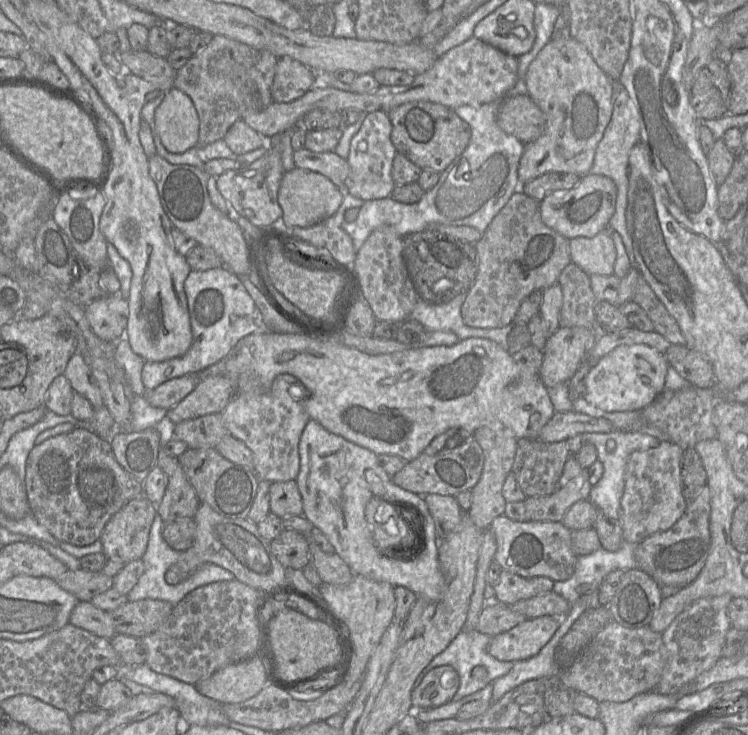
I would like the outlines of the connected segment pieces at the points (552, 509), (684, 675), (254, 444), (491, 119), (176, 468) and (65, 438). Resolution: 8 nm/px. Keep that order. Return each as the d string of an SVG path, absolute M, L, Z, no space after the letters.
M570 455L558 481L558 487L549 495L526 497L524 500L530 521L562 521L567 510L580 500L589 499L591 483L588 469L583 468L574 455Z
M729 594L700 598L681 612L662 632L667 661L658 684L651 691L663 695L676 694L719 660L726 635L732 627L728 616L728 605L732 599Z
M279 374L268 392L237 394L221 412L228 434L242 441L253 453L253 471L259 481L295 480L299 473L298 444L310 417L301 403L289 394L289 387L295 383L301 383L295 376Z
M500 102L466 104L454 109L455 113L471 128L470 142L465 151L439 175L437 184L424 192L418 202L405 204L390 196L375 200L362 200L344 192L343 201L334 214L335 222L352 238L357 252L368 236L382 225L392 226L400 236L420 232L429 225L471 226L484 233L494 217L507 204L513 194L520 190L518 166L525 144L505 133L497 124L496 117Z
M160 448L157 466L167 478L167 487L157 513L164 523L184 518L194 518L200 501L188 481L178 457L173 457Z
M76 427L72 431L48 438L43 443L35 445L30 451L26 460L25 488L31 513L35 519L44 526L56 539L78 547L85 547L100 540L100 536L108 521L131 500L143 495L143 482L137 481L132 475L126 472L117 462L110 439L103 439L88 429Z

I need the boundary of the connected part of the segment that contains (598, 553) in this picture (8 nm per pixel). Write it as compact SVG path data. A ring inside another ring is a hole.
M623 541L616 551L599 548L590 554L579 555L573 575L565 581L554 581L552 591L561 595L570 604L581 599L581 595L597 593L608 573L638 567L634 557L637 544Z

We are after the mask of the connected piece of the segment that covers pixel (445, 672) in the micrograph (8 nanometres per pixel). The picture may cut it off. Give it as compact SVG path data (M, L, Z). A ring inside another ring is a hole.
M449 665L433 668L412 690L412 706L433 708L451 702L460 684L457 671Z

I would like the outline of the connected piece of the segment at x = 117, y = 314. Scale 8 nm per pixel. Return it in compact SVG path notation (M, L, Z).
M111 294L83 306L90 327L99 338L116 343L125 337L129 318L127 299Z

